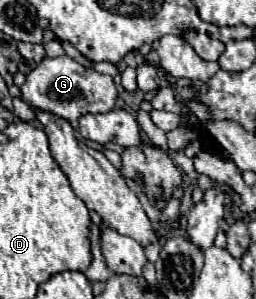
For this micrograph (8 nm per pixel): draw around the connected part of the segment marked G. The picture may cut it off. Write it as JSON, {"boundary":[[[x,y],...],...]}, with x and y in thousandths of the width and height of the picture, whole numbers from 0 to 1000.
{"boundary":[[[262,184],[191,197],[176,191],[113,251],[82,291],[90,331],[137,365],[191,371],[262,405],[301,405],[332,378],[426,378],[457,344],[457,284],[434,251],[379,244],[371,231],[332,231]]]}

